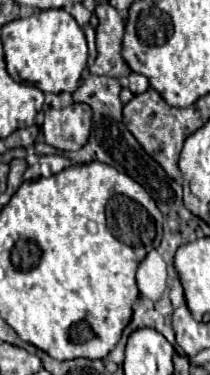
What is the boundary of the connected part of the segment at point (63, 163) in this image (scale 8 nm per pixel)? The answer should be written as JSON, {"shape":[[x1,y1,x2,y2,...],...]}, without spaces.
{"shape":[[48,155,46,161,48,161,52,173,60,173,62,169,66,169,66,167,72,165,72,161,68,161,68,157,64,157,64,155]]}

